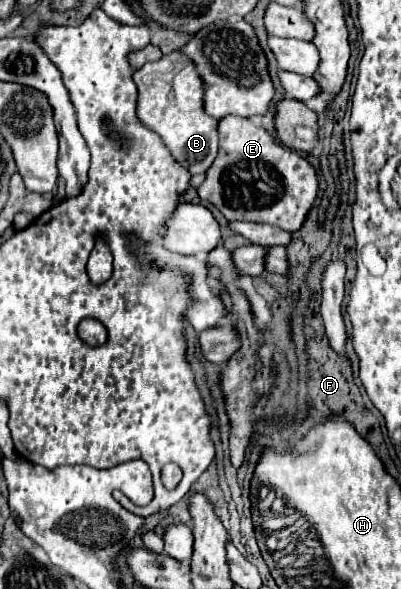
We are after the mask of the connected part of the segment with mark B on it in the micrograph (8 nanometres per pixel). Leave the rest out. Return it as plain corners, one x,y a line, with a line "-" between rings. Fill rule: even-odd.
179,53
163,55
163,59
159,59
155,63
145,63
141,69
135,69
133,81
135,81
137,91
139,91
139,95
137,95
137,119
141,121
141,125
145,125
153,133
157,133
163,139
165,147
171,151
173,159
179,165
183,165
191,175
205,173
217,155
217,131
215,131
217,119
211,119
203,111
203,99
201,99
203,87
201,87
201,79
199,79
193,63
191,63
191,59
187,59

